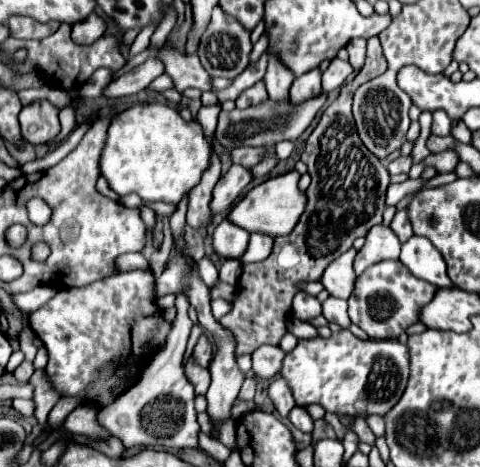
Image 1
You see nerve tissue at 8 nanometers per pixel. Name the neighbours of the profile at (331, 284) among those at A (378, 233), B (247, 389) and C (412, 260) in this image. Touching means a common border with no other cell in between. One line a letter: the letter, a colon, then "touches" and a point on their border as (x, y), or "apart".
A: touches (352, 265)
B: apart
C: apart

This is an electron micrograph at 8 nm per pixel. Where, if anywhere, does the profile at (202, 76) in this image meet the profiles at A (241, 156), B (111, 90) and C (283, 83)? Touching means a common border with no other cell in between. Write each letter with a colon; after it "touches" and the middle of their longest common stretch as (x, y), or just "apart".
A: apart
B: touches (140, 63)
C: apart

